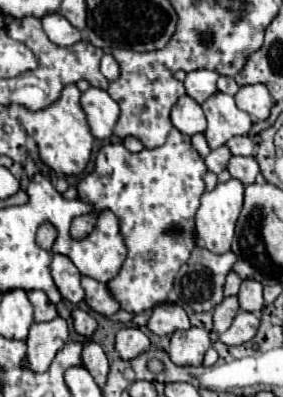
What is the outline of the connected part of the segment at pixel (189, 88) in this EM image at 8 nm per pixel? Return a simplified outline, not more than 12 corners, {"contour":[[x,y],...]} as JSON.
{"contour":[[194,70],[184,78],[186,94],[202,104],[216,94],[220,76],[212,70]]}

